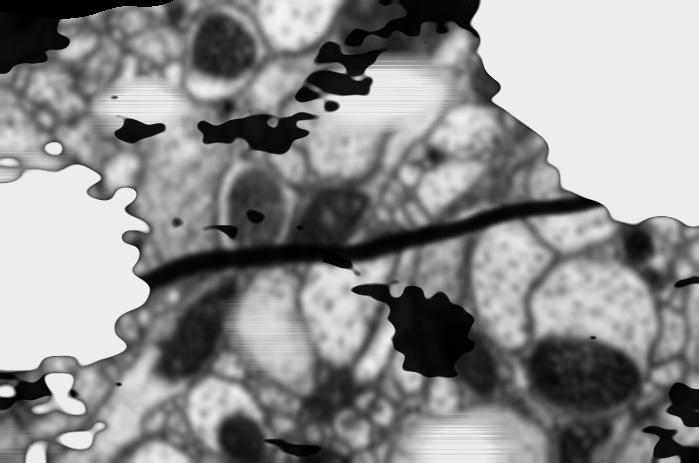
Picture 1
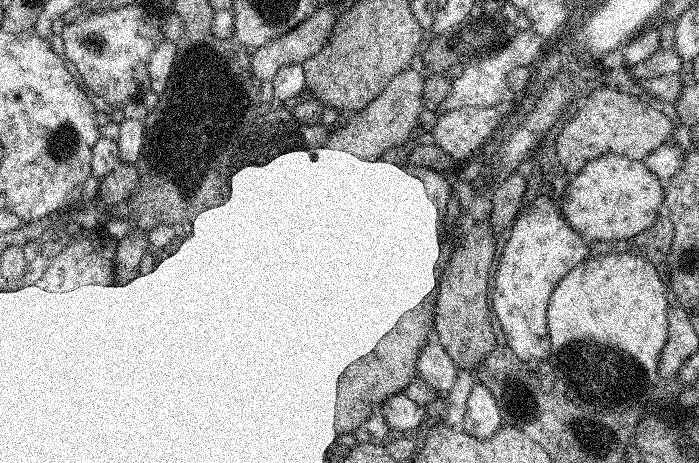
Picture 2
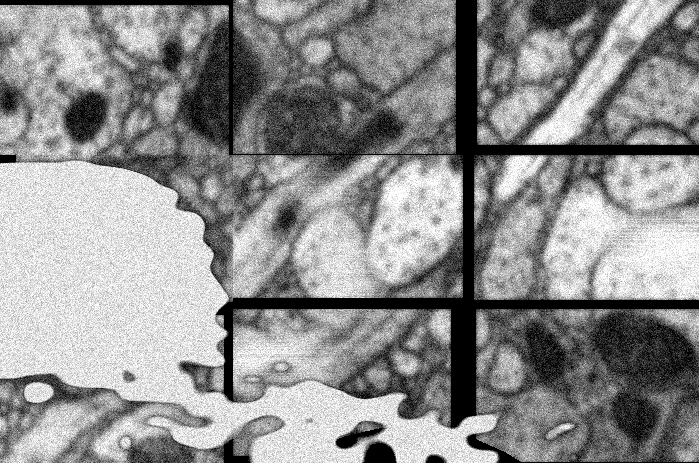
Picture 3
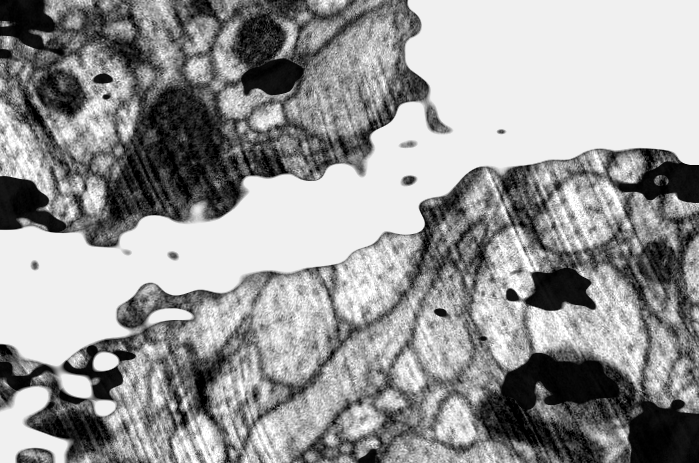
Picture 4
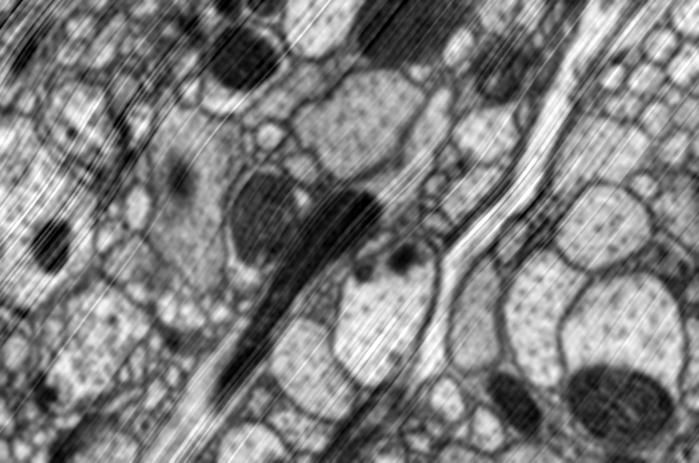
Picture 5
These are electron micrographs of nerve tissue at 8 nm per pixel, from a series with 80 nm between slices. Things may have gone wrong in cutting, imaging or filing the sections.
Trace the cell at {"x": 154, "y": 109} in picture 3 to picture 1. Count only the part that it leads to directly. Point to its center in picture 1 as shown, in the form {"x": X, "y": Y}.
{"x": 118, "y": 174}

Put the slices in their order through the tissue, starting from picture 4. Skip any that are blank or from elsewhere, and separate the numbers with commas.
4, 2, 3, 5, 1

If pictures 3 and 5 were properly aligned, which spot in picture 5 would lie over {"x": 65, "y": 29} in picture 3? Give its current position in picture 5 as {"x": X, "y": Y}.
{"x": 17, "y": 156}

